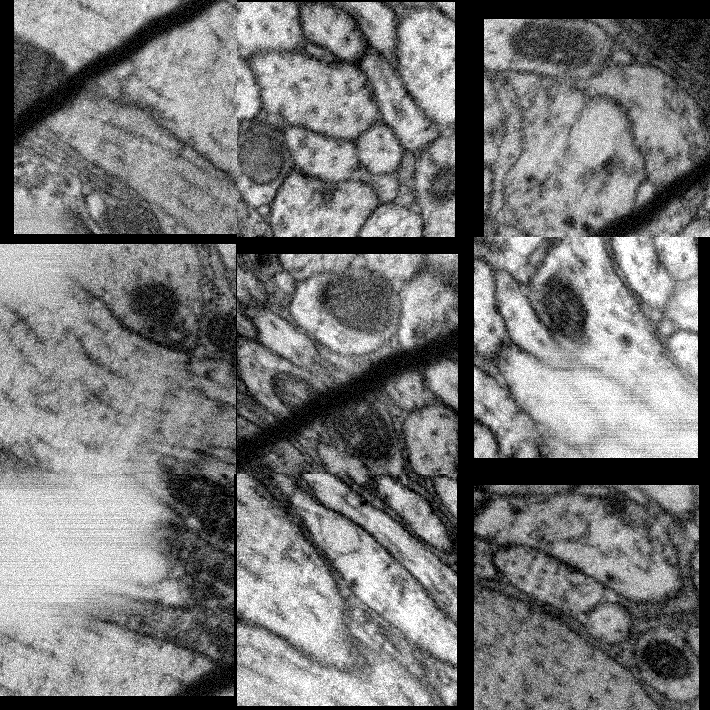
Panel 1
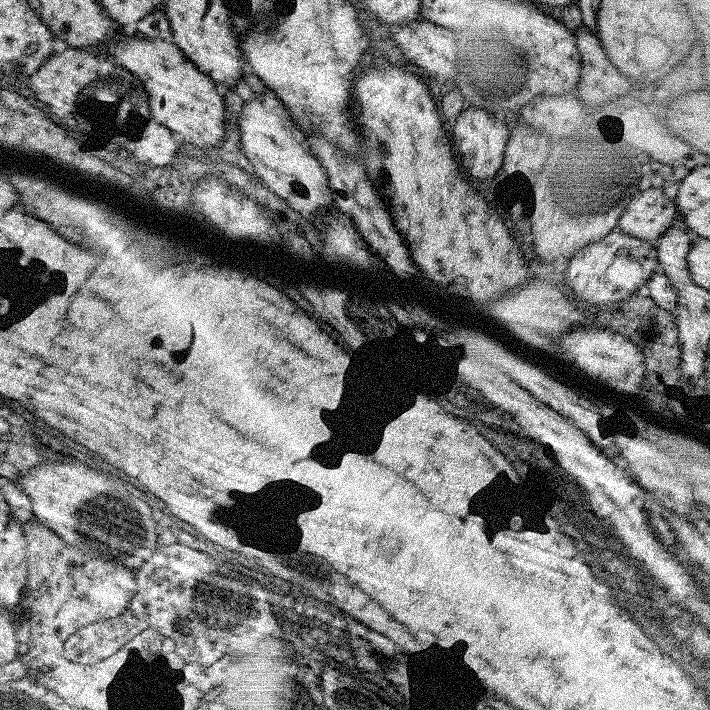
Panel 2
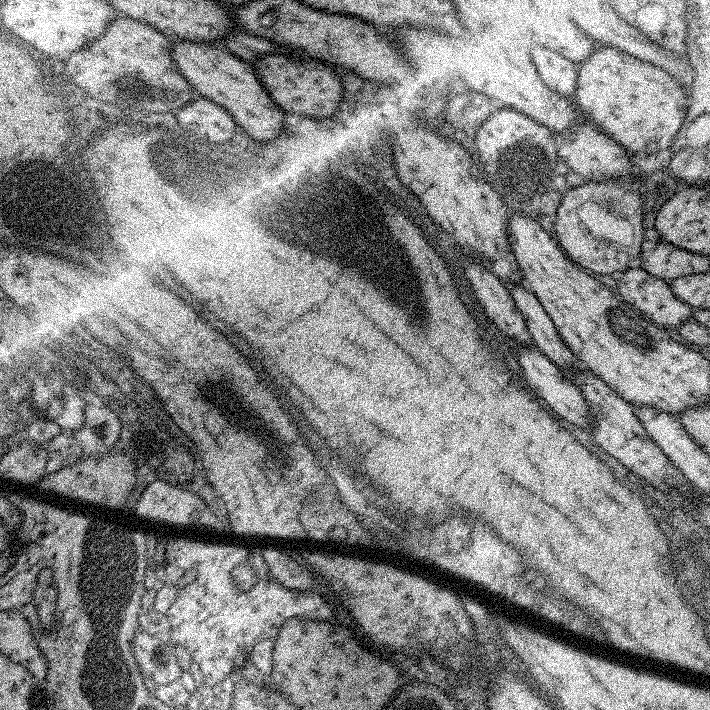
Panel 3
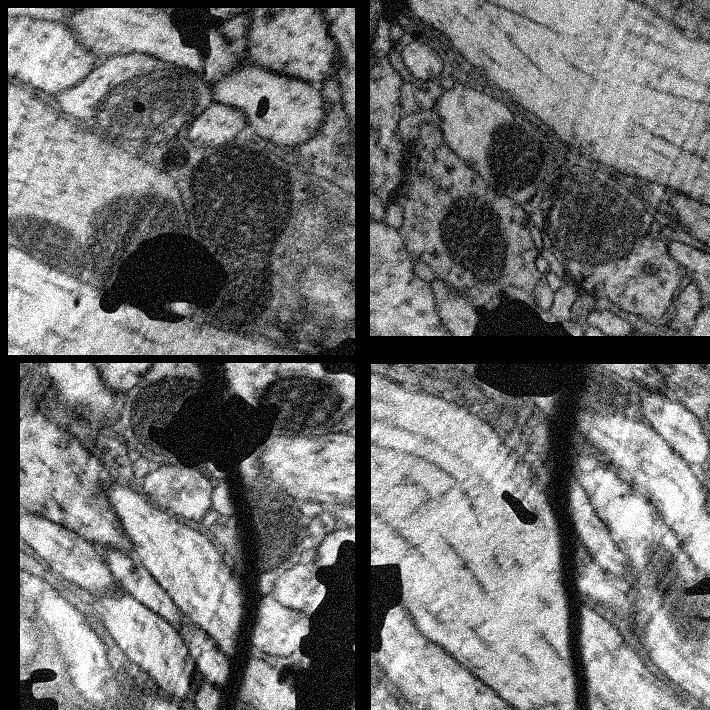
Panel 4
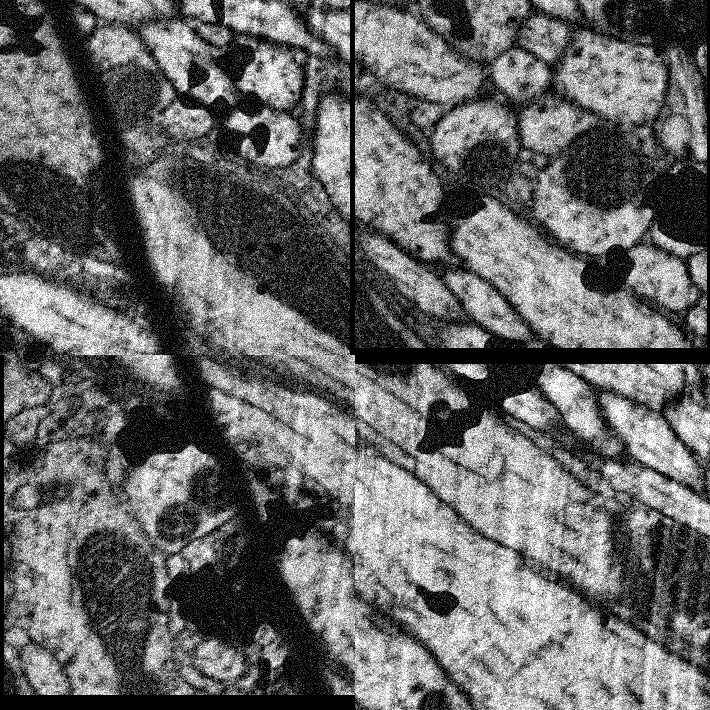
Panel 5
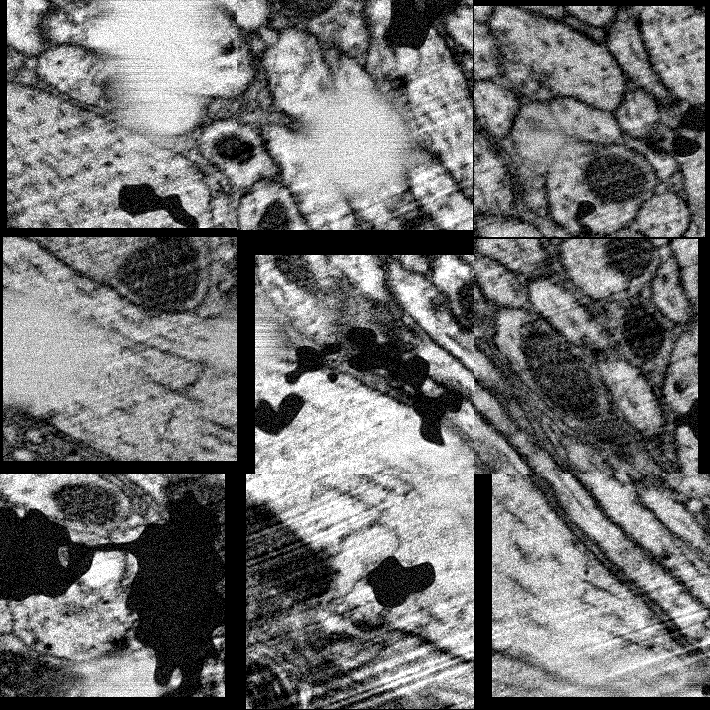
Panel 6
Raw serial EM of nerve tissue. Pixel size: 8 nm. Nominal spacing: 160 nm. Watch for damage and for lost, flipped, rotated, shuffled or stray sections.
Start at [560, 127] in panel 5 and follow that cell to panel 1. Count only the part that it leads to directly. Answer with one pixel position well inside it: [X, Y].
[259, 163]

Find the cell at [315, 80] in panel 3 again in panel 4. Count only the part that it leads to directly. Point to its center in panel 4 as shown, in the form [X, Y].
[289, 35]

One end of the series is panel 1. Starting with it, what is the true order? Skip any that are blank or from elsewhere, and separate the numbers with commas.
1, 6, 2, 4, 5, 3

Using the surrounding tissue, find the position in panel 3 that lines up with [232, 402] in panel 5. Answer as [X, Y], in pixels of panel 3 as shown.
[263, 433]

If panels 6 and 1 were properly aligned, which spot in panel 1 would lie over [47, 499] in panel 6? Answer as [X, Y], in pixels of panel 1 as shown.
[542, 54]

